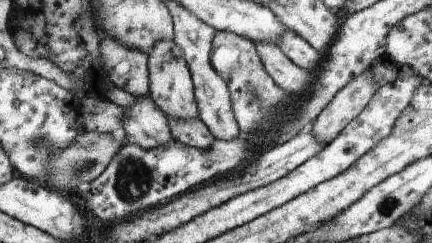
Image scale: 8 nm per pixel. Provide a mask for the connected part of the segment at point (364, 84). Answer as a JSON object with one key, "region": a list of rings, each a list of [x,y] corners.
{"region":[[[369,68],[336,92],[310,127],[319,144],[329,144],[367,106],[378,90]]]}

